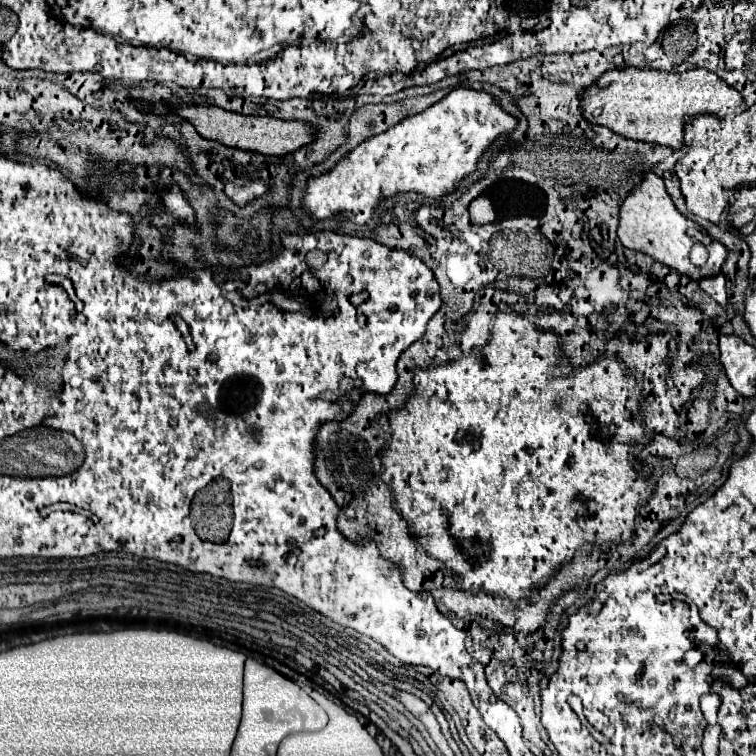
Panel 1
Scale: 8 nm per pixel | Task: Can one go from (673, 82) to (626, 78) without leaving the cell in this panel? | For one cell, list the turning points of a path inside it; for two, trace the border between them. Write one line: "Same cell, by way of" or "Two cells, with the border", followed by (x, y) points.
Same cell, by way of (628, 75)

